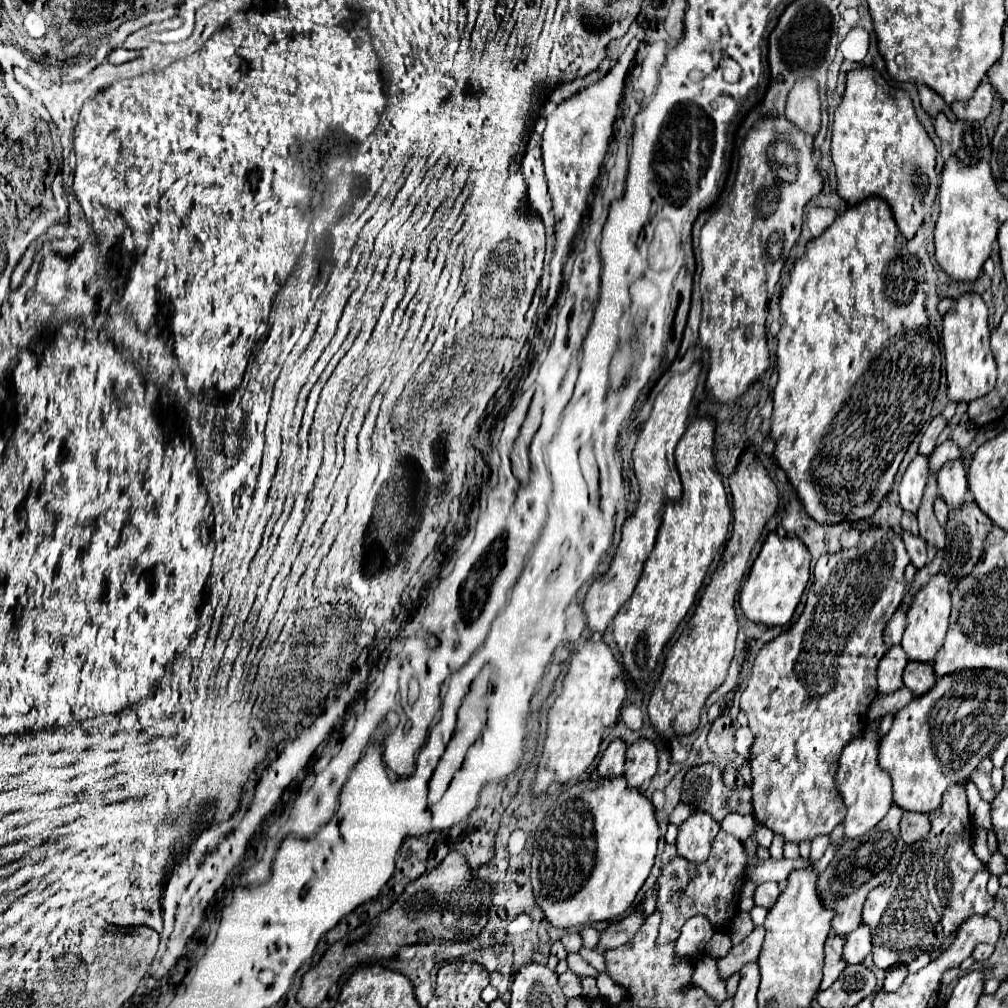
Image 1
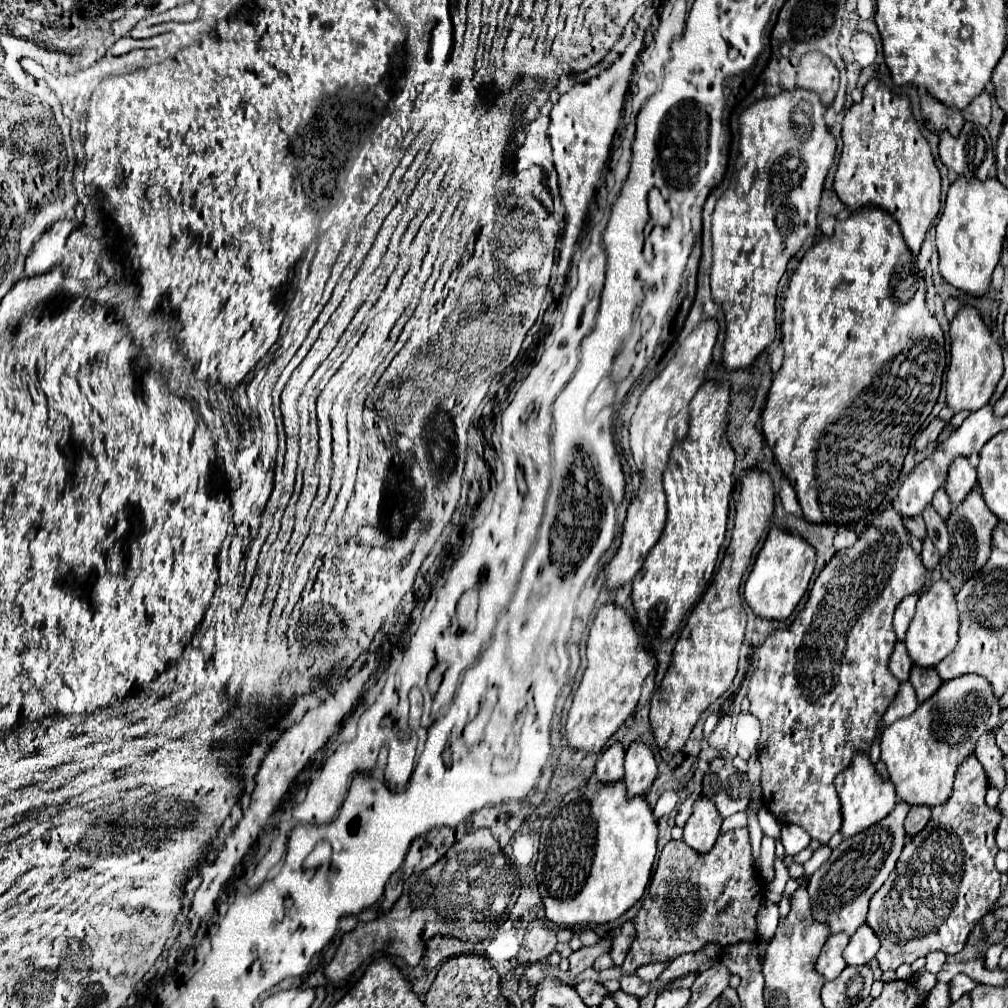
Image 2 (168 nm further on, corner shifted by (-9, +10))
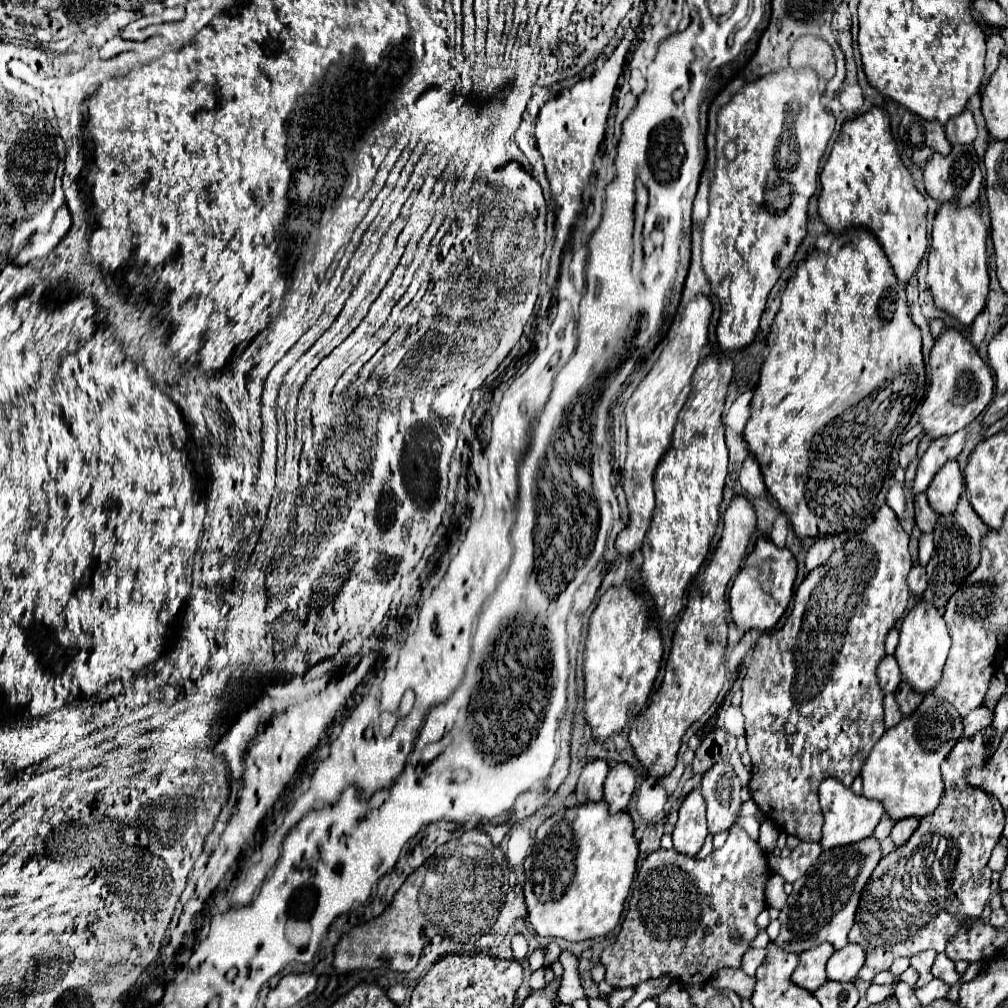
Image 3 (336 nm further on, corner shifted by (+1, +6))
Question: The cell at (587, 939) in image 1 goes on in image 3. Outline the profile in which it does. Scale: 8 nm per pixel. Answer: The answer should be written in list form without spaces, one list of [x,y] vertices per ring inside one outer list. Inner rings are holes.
[[[562,952],[560,962],[564,966],[564,974],[562,974],[562,982],[556,996],[560,1004],[572,1004],[576,998],[586,996],[578,978],[578,958],[572,952]]]

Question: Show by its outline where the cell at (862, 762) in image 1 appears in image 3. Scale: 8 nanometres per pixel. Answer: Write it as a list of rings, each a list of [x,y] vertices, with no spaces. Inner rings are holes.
[[[826,778],[820,784],[818,794],[820,794],[820,808],[824,814],[824,826],[822,826],[822,838],[820,838],[822,850],[832,850],[836,846],[856,844],[868,836],[872,836],[874,828],[878,826],[878,822],[884,814],[884,808],[880,802],[854,794],[848,786],[838,784],[834,778]]]

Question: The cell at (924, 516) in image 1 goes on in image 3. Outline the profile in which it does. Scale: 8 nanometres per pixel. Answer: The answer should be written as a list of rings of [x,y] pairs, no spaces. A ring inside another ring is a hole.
[[[922,534],[920,536],[920,564],[926,566],[932,556],[932,534]]]

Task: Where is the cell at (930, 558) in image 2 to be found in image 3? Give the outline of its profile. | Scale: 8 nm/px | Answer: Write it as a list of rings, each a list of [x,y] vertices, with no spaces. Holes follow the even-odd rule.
[[[914,566],[912,570],[910,570],[910,574],[908,574],[908,586],[910,586],[910,592],[914,594],[914,596],[920,596],[922,592],[924,592],[924,588],[926,588],[926,570],[922,568],[922,566]]]

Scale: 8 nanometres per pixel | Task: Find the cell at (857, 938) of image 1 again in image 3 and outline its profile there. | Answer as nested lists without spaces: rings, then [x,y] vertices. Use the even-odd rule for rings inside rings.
[[[846,944],[844,948],[836,950],[828,964],[826,964],[826,974],[828,980],[836,980],[836,982],[854,982],[858,970],[864,964],[864,952],[860,946],[856,944]]]

